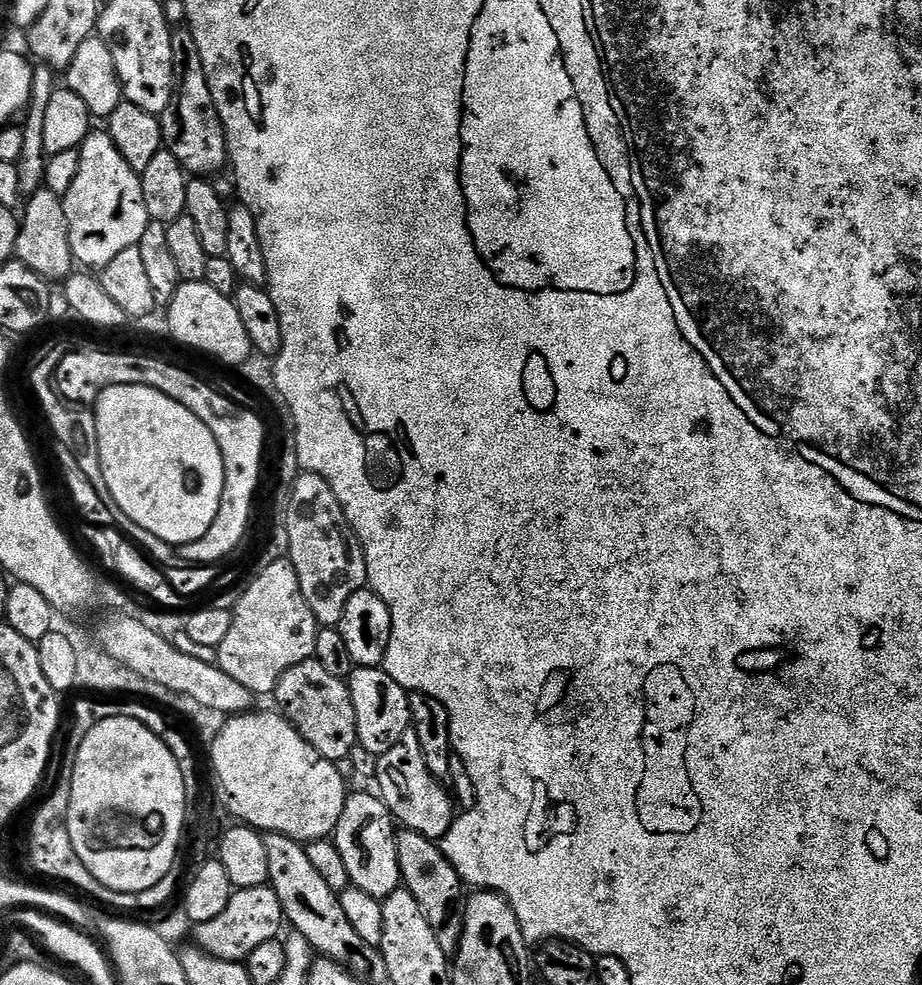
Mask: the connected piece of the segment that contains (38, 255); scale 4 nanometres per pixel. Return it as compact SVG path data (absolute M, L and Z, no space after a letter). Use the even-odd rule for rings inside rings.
M46 186L31 193L24 206L15 259L30 266L44 280L54 283L65 281L73 273L76 259L69 244L69 223L63 199Z

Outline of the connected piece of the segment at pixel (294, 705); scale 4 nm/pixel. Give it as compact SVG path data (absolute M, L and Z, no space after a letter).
M313 658L298 662L298 666L290 666L290 670L286 670L278 682L274 699L275 707L296 727L298 734L302 734L302 738L306 738L306 742L310 742L310 746L322 754L322 758L333 762L349 759L352 748L358 744L354 702L347 683L329 674L322 667L322 662Z

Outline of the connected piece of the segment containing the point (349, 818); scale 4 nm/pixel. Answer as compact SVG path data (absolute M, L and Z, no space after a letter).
M356 792L345 799L334 842L338 846L338 854L342 854L342 862L346 862L346 874L350 874L352 879L351 887L366 890L366 894L381 902L401 887L397 835L398 828L392 819L392 811L384 805L379 795Z

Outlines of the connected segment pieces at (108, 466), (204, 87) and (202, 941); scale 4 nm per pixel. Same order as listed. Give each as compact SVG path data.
M143 382L115 384L109 388L102 388L94 411L96 414L96 453L100 459L102 478L106 478L106 487L110 490L110 498L114 498L114 502L118 502L122 514L126 514L126 518L130 518L130 522L138 522L138 526L142 526L142 530L150 530L150 534L154 534L154 538L162 538L162 542L173 546L189 544L202 538L206 534L206 530L210 530L210 522L214 522L214 514L218 514L218 502L222 498L222 486L224 485L224 463L214 434L210 434L208 427L197 416L190 414L190 410L186 410L186 406L182 406L174 398L162 394L157 388L146 386Z
M187 26L173 31L170 42L172 51L172 101L160 116L164 131L164 148L178 158L188 174L212 174L229 163L228 143L224 137L224 123L220 121L214 98L208 85L208 69L202 66L202 54L198 54L198 42Z
M270 886L238 888L233 891L226 910L222 910L218 918L210 918L210 922L195 925L195 943L211 956L244 962L256 947L262 946L262 942L277 939L281 935L280 927L285 927L285 924L282 902Z

